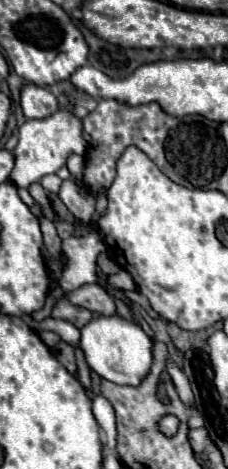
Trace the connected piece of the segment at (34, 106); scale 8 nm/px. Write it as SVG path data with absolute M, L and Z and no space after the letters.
M27 83L21 89L21 109L29 119L43 119L59 109L55 95L47 89L37 89L37 85Z

